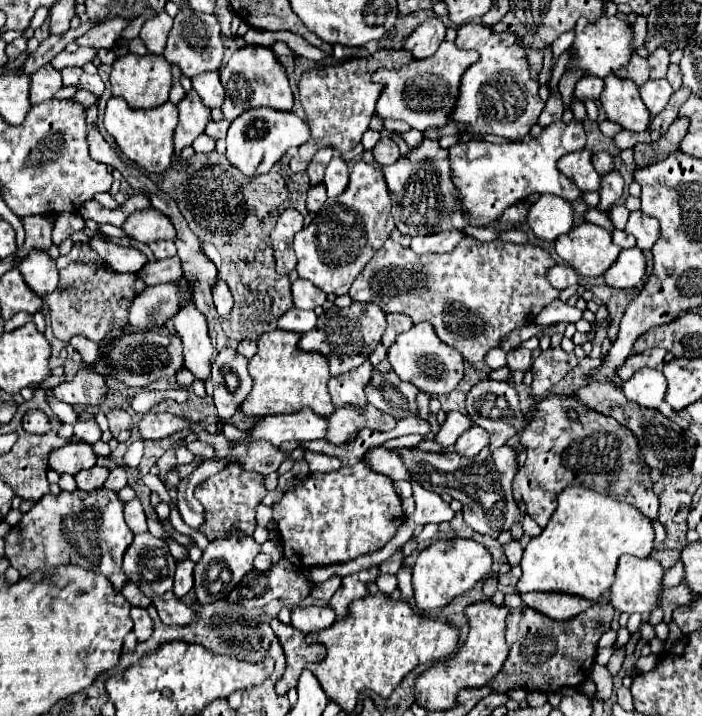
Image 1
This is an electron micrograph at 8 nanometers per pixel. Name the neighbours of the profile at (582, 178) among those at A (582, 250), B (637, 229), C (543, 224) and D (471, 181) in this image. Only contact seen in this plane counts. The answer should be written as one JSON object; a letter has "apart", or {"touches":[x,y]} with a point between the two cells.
{"A":"apart","B":"apart","C":"apart","D":{"touches":[563,173]}}

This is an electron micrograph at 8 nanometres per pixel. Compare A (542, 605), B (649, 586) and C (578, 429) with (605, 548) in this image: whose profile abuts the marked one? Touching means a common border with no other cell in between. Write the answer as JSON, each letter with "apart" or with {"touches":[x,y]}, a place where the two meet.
{"A":{"touches":[559,592]},"B":{"touches":[635,555]},"C":{"touches":[599,493]}}

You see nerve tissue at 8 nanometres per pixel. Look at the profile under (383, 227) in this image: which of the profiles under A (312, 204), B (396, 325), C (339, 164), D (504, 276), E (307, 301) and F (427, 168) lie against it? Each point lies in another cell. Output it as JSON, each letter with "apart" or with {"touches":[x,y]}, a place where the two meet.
{"A":{"touches":[321,206]},"B":"apart","C":{"touches":[346,187]},"D":{"touches":[366,265]},"E":{"touches":[313,283]},"F":{"touches":[390,197]}}

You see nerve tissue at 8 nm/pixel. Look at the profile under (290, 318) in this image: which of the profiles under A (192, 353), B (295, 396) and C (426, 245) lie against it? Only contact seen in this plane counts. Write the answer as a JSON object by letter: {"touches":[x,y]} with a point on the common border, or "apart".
{"A":"apart","B":{"touches":[289,331]},"C":"apart"}

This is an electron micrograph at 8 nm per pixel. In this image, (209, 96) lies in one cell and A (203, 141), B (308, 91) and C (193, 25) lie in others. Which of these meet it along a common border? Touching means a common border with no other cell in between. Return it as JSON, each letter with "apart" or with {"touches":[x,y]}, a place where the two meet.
{"A":"apart","B":"apart","C":{"touches":[205,72]}}

